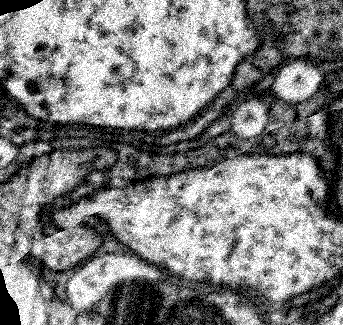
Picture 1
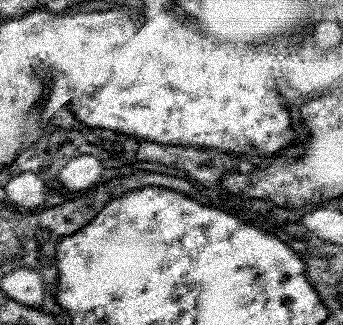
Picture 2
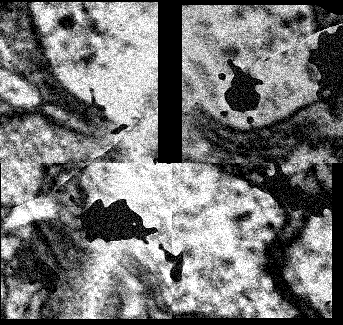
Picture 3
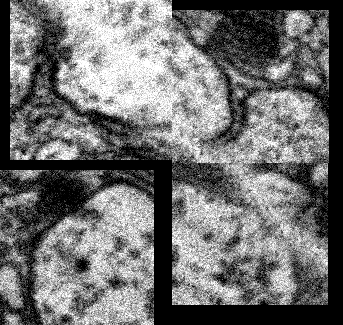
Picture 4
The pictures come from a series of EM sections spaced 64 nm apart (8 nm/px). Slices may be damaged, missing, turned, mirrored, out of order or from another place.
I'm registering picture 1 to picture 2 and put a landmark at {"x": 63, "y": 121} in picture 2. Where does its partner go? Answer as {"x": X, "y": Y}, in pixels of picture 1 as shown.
{"x": 326, "y": 145}

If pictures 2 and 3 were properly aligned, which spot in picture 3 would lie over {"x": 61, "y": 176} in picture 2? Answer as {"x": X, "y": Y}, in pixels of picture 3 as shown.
{"x": 323, "y": 157}

